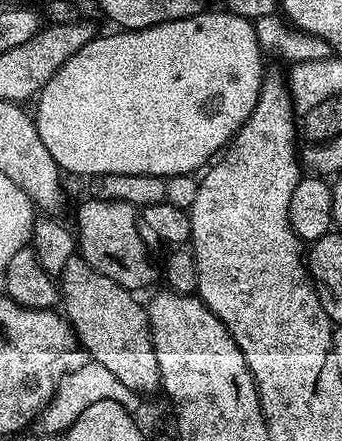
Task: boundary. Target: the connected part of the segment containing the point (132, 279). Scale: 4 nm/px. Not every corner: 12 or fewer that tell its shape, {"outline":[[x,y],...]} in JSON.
{"outline":[[88,197],[82,260],[141,291],[158,277],[137,206]]}

